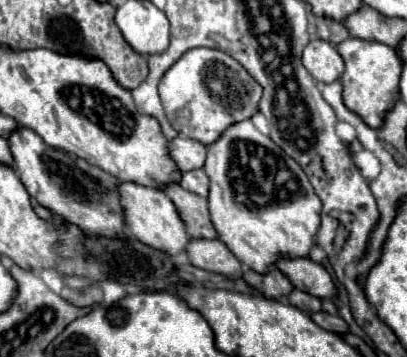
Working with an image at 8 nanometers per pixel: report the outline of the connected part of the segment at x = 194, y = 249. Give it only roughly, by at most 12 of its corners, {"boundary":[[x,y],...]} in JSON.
{"boundary":[[189,238],[185,254],[197,268],[231,278],[241,262],[219,240]]}

